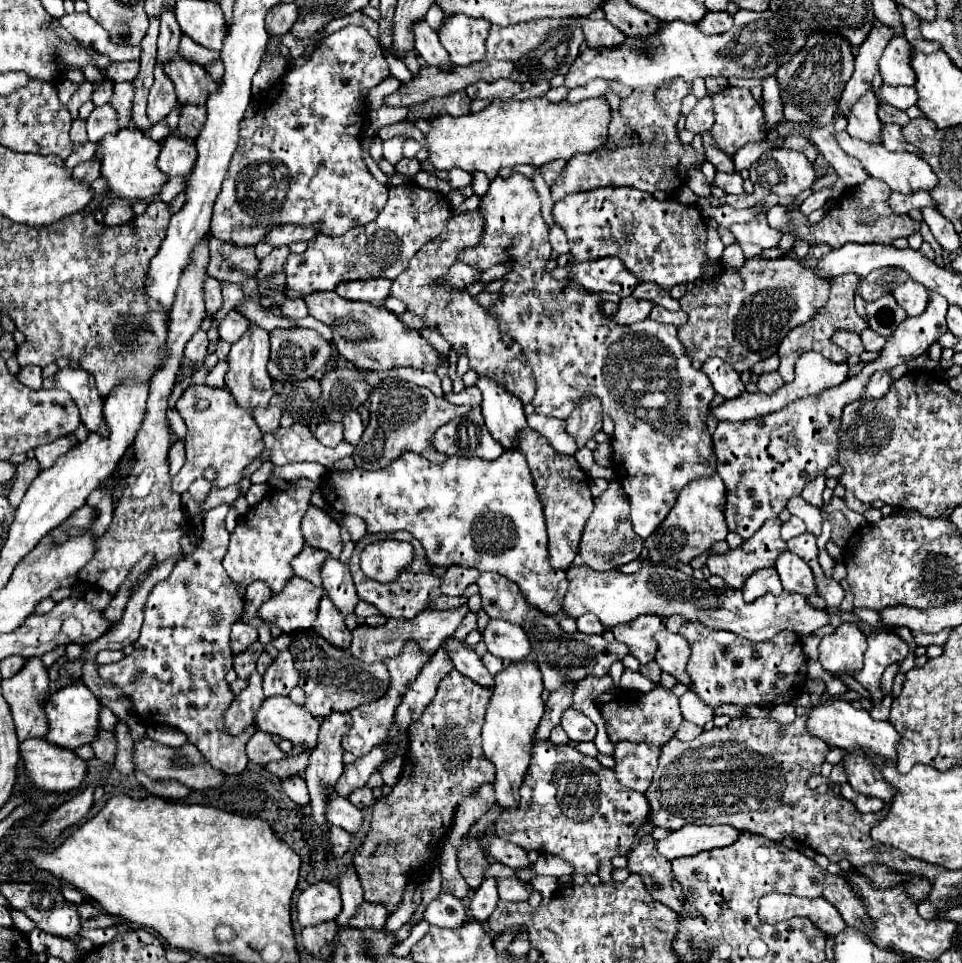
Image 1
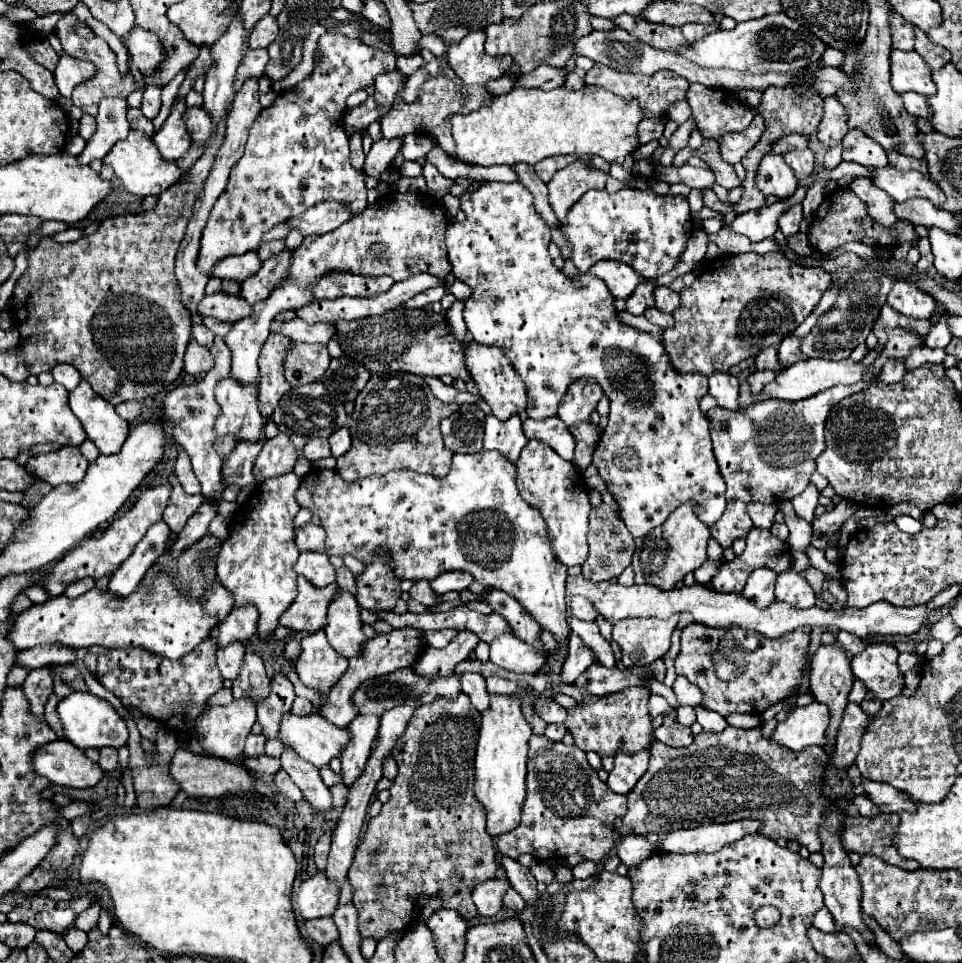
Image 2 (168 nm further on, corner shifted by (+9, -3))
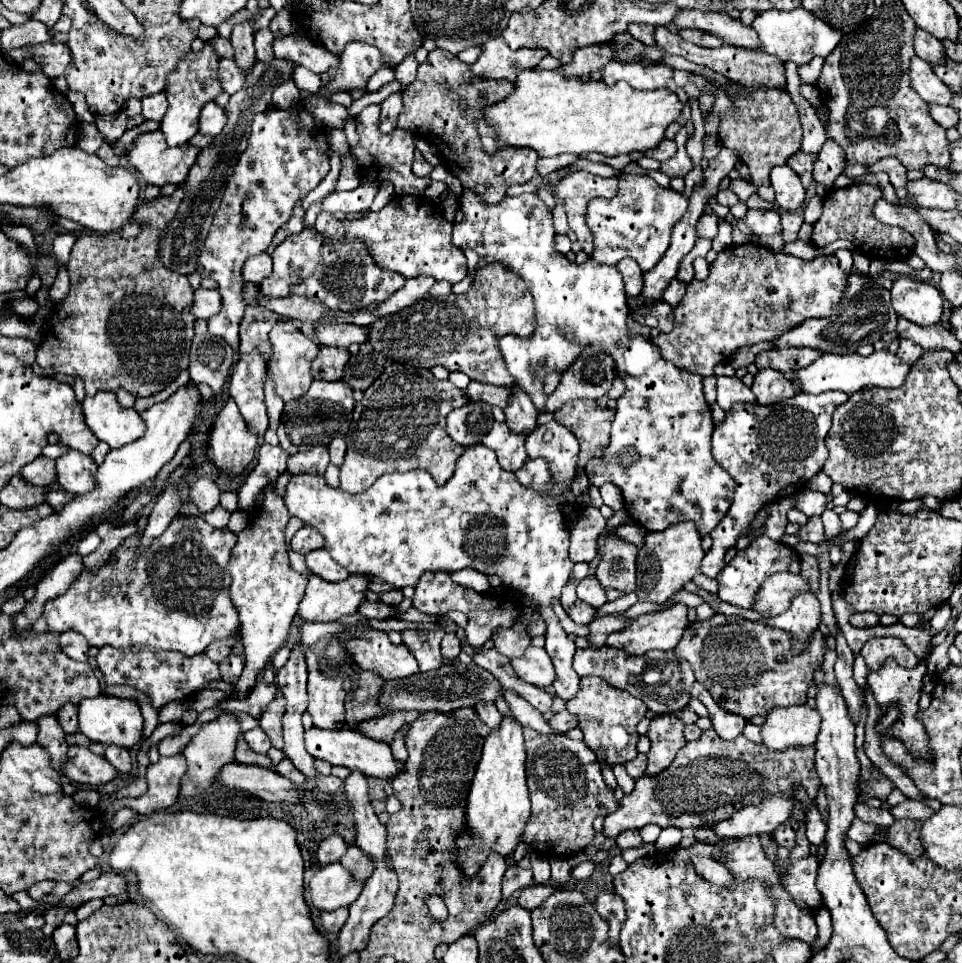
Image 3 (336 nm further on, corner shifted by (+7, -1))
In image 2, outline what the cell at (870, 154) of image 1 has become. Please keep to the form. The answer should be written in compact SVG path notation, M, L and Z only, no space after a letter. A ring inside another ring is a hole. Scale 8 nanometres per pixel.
M888 164L882 170L868 168L868 172L876 174L872 176L872 182L880 186L884 192L888 192L896 202L906 202L908 198L914 198L914 196L928 198L938 208L944 202L944 192L918 170L902 172Z

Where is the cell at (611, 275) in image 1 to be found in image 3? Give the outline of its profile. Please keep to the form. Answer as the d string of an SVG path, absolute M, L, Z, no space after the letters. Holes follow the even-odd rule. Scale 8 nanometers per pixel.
M622 260L618 264L618 270L624 276L624 284L626 284L626 296L638 296L644 288L644 272L640 270L640 266L634 260Z

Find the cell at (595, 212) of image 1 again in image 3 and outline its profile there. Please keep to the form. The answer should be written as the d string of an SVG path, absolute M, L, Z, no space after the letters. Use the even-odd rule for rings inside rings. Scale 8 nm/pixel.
M622 174L620 190L612 200L596 198L588 206L586 220L594 236L592 260L598 264L618 264L622 258L634 258L638 266L648 272L668 250L672 228L686 208L688 200L682 194L660 188L650 176Z

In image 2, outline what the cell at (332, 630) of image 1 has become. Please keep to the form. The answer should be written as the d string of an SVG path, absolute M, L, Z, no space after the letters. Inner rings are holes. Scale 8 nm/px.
M324 630L302 638L302 654L296 662L296 670L308 688L318 688L328 694L346 668L348 660L328 644Z

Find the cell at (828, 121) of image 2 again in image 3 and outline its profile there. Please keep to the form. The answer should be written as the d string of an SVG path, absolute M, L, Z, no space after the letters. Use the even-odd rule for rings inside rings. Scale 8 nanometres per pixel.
M828 140L818 154L818 160L814 162L814 170L812 170L814 182L822 184L824 190L830 192L834 188L834 180L844 172L844 168L846 168L844 150L836 142Z

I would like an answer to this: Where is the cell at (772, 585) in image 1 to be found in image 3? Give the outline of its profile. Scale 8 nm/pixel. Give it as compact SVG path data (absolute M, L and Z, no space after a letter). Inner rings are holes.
M790 572L772 574L760 586L754 610L762 616L778 616L780 612L788 610L788 604L792 602L792 596L796 596L796 592L810 592L808 580Z

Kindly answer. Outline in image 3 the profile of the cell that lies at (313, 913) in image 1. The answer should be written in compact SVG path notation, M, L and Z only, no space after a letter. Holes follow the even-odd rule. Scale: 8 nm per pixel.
M328 864L310 880L312 904L320 910L336 910L350 906L362 892L364 882L356 880L342 864Z

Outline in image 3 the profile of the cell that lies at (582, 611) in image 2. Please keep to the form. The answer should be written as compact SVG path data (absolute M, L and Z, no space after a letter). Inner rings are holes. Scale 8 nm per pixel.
M588 574L580 584L578 584L578 598L594 608L600 608L602 604L606 604L606 590L602 588L602 584L596 580L596 576Z

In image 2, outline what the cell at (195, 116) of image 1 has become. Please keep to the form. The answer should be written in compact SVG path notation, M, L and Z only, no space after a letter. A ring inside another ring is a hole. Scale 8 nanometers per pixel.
M188 108L184 112L184 124L194 142L204 142L212 132L210 116L202 108Z

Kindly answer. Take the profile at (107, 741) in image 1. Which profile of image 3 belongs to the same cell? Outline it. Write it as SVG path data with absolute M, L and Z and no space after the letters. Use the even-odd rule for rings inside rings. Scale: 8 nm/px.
M106 746L106 760L112 766L116 766L116 770L120 770L122 774L128 774L132 770L132 758L130 758L130 750L128 748Z

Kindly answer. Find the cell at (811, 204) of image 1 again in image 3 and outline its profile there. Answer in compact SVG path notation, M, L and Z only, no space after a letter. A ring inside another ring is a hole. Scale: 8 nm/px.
M784 212L782 214L782 238L784 238L784 242L794 242L798 238L800 226L802 226L800 212Z

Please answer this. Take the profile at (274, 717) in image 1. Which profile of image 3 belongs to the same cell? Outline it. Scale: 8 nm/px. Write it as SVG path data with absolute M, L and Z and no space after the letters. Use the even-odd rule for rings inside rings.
M310 728L304 732L306 736L306 750L318 758L318 760L326 760L332 766L344 766L350 768L352 772L362 772L364 776L374 776L374 778L382 778L382 780L392 780L394 776L398 776L406 764L394 760L390 746L386 742L378 742L372 740L360 732L354 730L320 730L320 728Z

